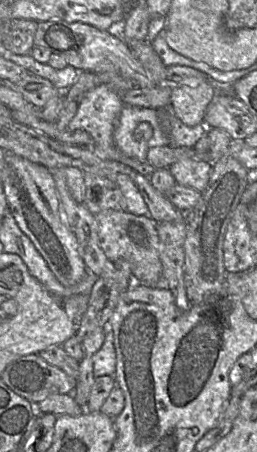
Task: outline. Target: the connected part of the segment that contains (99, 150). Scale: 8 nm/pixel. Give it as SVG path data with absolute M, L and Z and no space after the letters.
M100 84L84 96L80 102L77 112L68 125L68 129L75 131L78 129L88 132L94 140L94 152L101 158L119 161L143 176L149 177L155 167L148 162L142 163L139 160L123 154L114 143L114 130L117 119L122 111L124 103L120 94L106 84Z

